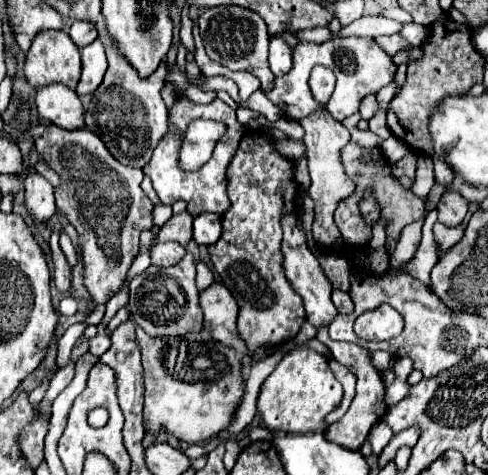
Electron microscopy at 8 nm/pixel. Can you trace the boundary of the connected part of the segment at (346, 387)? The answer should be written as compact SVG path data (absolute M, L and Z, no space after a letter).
M329 359L329 367L331 367L333 375L337 377L337 381L339 381L343 387L341 405L339 405L335 411L331 411L331 413L327 415L327 423L331 425L331 423L339 421L339 419L347 412L355 396L356 376L355 373L351 373L347 367L343 367L341 363L337 363L335 359Z

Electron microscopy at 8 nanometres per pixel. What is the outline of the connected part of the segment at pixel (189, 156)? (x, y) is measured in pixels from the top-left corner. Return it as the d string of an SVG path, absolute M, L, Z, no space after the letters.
M191 121L183 139L183 147L179 149L179 167L183 171L197 171L205 161L209 161L213 147L221 135L225 135L225 131L227 127L221 121Z

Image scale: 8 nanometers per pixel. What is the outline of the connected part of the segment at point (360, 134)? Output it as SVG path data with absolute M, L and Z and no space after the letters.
M359 113L347 117L347 129L349 129L349 133L351 133L351 141L355 141L355 143L357 143L359 147L363 147L363 149L379 147L379 145L381 145L381 139L379 139L375 133L371 133L371 131L361 131L361 129L357 127L359 119L361 119Z

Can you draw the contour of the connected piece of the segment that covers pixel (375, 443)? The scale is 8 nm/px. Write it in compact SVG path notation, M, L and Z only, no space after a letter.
M383 421L375 423L371 433L369 433L369 443L371 443L373 455L379 455L383 451L383 447L391 441L391 437L393 437L393 431Z

